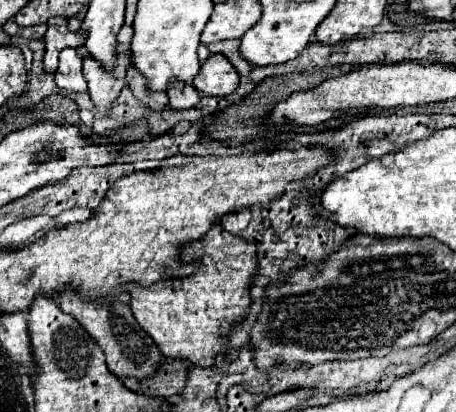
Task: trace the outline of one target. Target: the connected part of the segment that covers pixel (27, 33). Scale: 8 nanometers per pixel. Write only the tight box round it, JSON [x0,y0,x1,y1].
[19,25,47,39]

